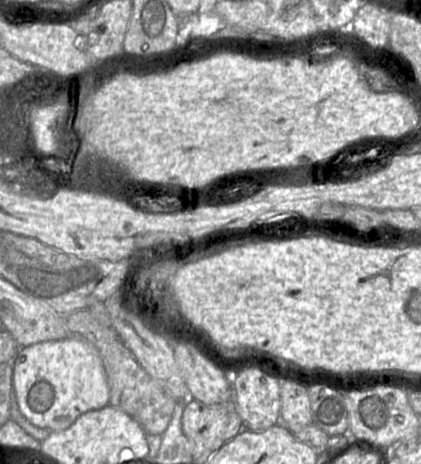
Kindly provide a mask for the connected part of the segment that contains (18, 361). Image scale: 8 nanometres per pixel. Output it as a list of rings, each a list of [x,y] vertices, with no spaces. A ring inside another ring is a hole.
[[[77,336],[20,347],[13,360],[12,384],[21,414],[50,432],[65,430],[81,414],[110,404],[104,361],[90,342]]]

